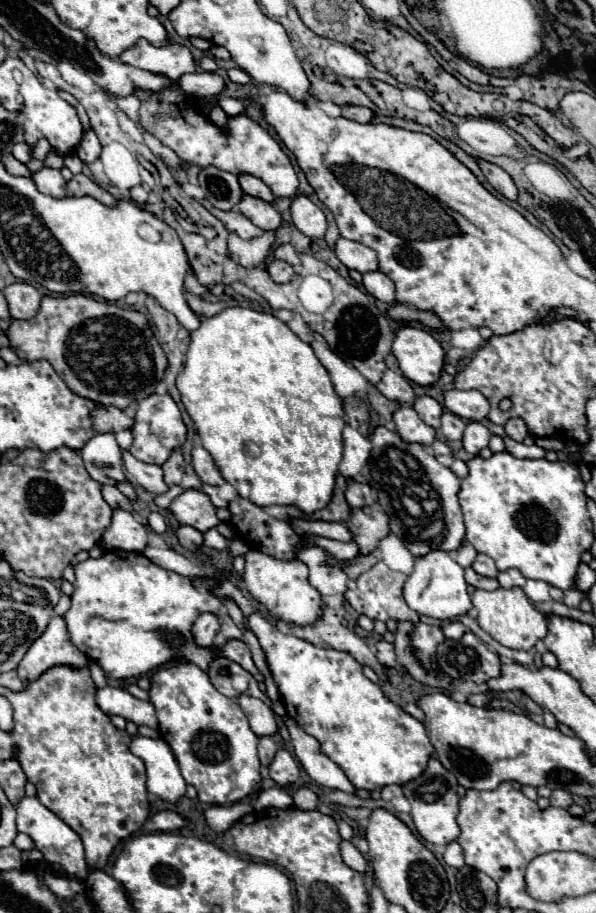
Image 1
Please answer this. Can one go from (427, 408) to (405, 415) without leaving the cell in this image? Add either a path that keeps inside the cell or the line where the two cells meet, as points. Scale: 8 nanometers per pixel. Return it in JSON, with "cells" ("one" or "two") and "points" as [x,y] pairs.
{"cells":"two","points":[[413,405],[418,416],[428,426],[432,426],[437,431]]}

